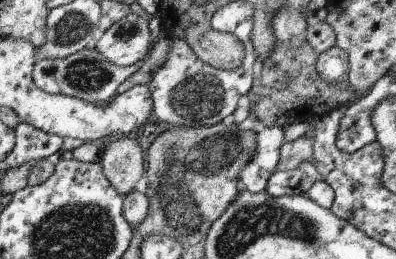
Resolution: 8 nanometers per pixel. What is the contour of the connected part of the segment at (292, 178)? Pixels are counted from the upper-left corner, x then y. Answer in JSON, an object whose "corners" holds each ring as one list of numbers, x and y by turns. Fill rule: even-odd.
{"corners":[[296,168,292,171,275,171,268,180,265,191,270,193,270,197,276,200,284,195,302,196,306,195,314,180,306,175,302,169]]}

